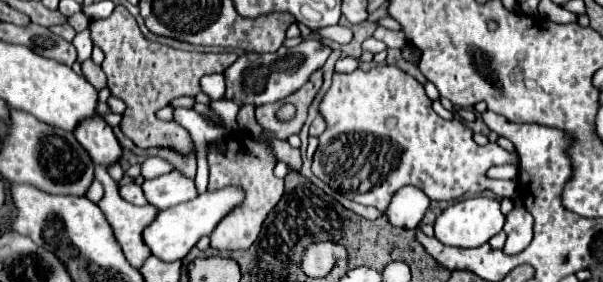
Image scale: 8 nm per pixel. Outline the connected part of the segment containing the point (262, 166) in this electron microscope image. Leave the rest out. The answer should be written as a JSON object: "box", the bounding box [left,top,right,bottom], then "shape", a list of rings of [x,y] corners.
{"box":[208,133,284,251],"shape":[[[230,133],[226,141],[228,141],[226,151],[220,153],[208,151],[208,165],[210,165],[208,187],[218,189],[224,185],[240,185],[246,191],[246,199],[244,205],[240,205],[240,209],[232,211],[228,217],[224,217],[224,221],[220,221],[218,229],[214,229],[214,233],[210,235],[210,241],[212,241],[212,249],[238,251],[238,249],[248,249],[256,241],[264,219],[268,217],[268,213],[274,209],[274,205],[280,201],[284,193],[284,179],[274,177],[272,169],[276,157],[272,157],[272,151],[266,145],[260,145],[248,135],[240,135],[240,133]]]}

